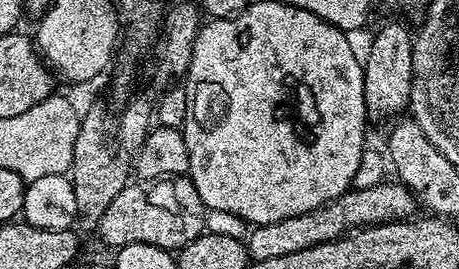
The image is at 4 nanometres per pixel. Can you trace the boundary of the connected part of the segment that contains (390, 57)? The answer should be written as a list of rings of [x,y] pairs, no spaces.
[[[385,23],[377,31],[369,52],[363,55],[363,97],[370,120],[396,120],[406,114],[411,101],[413,84],[413,40],[414,32],[409,32],[405,23]]]

